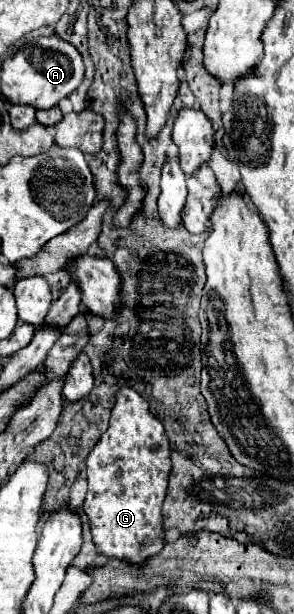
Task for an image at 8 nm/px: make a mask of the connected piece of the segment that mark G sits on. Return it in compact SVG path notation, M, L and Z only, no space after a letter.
M123 387L117 393L109 429L87 457L89 489L83 511L89 517L93 543L101 555L141 565L163 549L161 505L169 471L169 439L163 425L149 413L147 401L135 389Z

